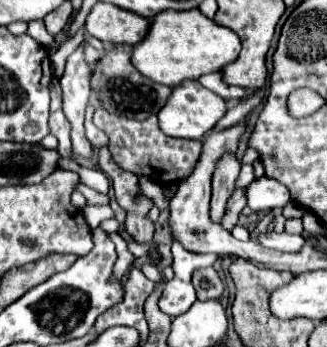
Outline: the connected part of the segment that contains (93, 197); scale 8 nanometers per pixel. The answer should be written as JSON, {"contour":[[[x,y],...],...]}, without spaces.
{"contour":[[[79,182],[75,190],[79,190],[79,192],[81,192],[81,194],[87,198],[87,202],[89,202],[89,204],[109,204],[109,196],[99,194],[99,192],[95,192],[95,190],[87,188],[83,182]]]}

